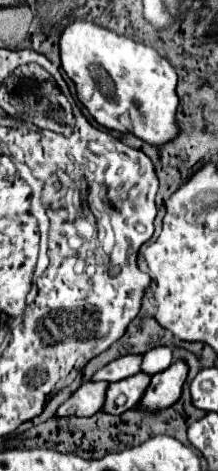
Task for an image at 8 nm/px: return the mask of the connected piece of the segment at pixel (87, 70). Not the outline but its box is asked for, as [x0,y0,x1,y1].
[59,21,177,145]

